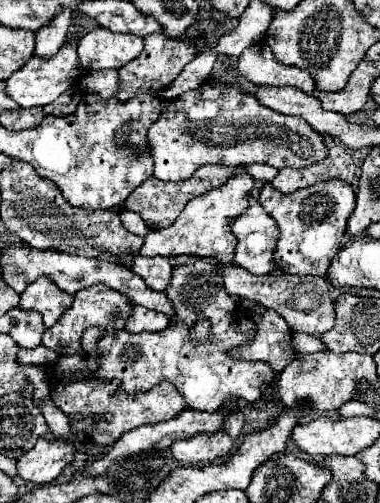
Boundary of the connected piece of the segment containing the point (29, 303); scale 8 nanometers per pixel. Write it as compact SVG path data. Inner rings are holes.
M41 275L21 293L21 309L39 311L43 315L43 323L51 327L63 311L73 303L73 295L63 293L51 279Z

